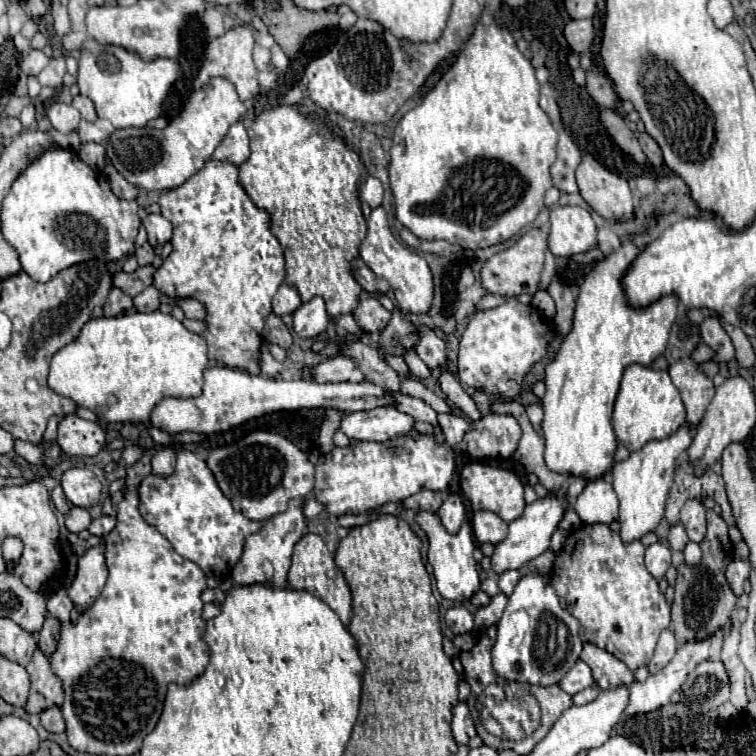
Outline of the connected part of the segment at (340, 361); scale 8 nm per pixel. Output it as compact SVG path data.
M336 355L316 365L312 371L312 379L318 383L340 383L340 381L360 383L364 381L364 373L360 371L358 363L352 357Z

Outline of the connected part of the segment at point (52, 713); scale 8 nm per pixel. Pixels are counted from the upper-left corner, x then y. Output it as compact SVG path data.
M50 707L50 709L42 711L40 713L40 723L50 733L64 733L66 731L66 723L64 723L62 711L58 707Z

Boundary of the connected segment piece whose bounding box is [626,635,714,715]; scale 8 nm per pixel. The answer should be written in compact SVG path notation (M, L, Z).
M710 635L710 637L702 639L702 641L686 641L686 643L682 643L682 645L678 647L674 659L672 659L662 671L658 671L656 675L648 675L648 679L646 679L644 683L634 681L632 687L630 687L630 703L628 703L628 707L626 707L626 715L648 713L648 711L654 711L654 709L666 705L666 703L670 701L670 695L676 693L676 691L680 691L686 675L688 675L698 663L702 663L702 661L708 659L712 639L714 639L714 635Z

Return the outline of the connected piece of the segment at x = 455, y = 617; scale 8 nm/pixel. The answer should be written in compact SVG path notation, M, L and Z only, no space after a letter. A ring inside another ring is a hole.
M454 605L446 611L446 625L452 629L452 633L472 633L474 631L474 615L464 605Z

